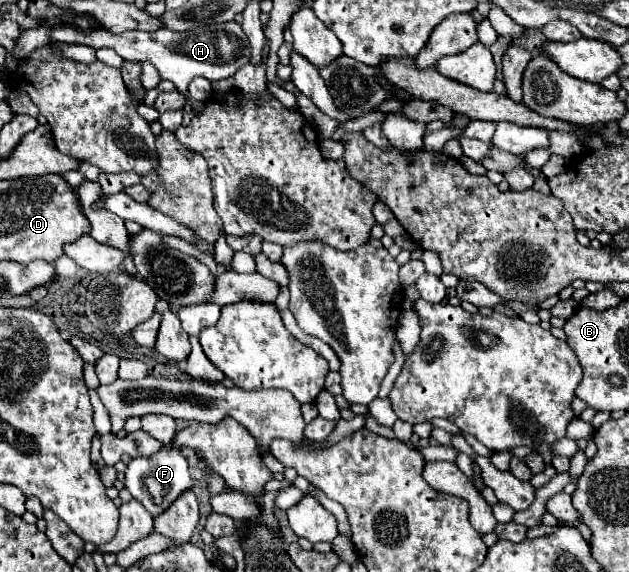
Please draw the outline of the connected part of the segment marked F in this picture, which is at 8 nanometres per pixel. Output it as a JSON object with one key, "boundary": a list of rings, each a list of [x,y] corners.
{"boundary":[[[164,445],[158,453],[152,457],[136,457],[126,467],[126,489],[132,493],[134,499],[138,499],[148,513],[158,517],[170,503],[188,487],[192,487],[192,479],[188,473],[188,461],[180,453],[180,449],[172,449],[172,445]]]}

